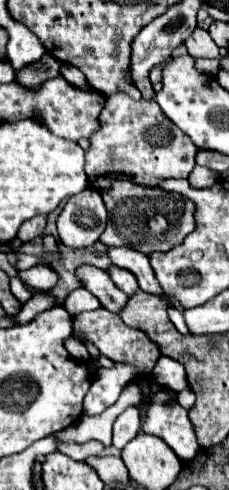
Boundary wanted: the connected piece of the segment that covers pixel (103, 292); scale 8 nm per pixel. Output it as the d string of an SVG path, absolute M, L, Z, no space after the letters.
M81 265L77 269L77 277L83 281L85 289L89 289L101 303L101 307L105 307L107 311L113 311L119 315L119 311L123 311L123 307L127 305L129 297L123 295L123 291L119 291L115 287L115 283L111 283L111 277L91 265Z

